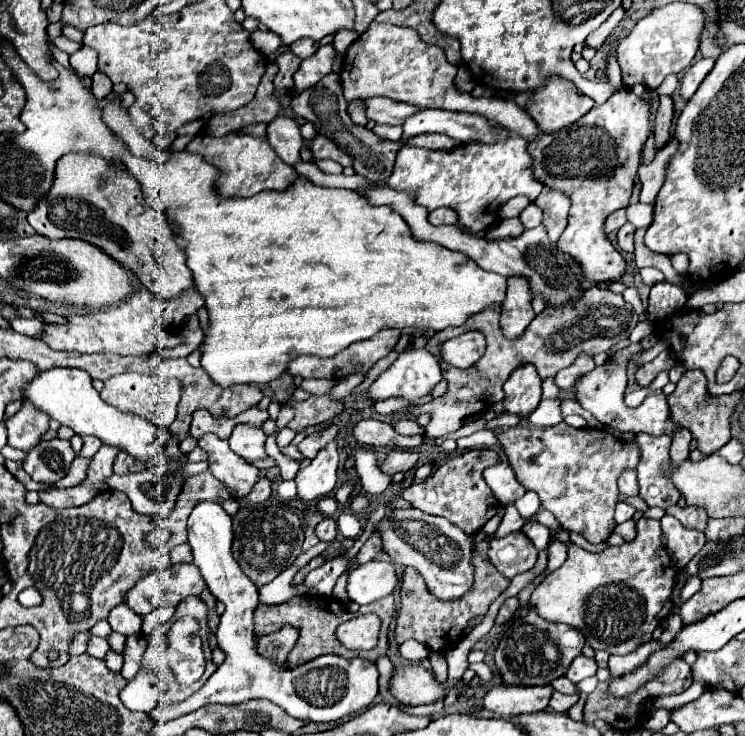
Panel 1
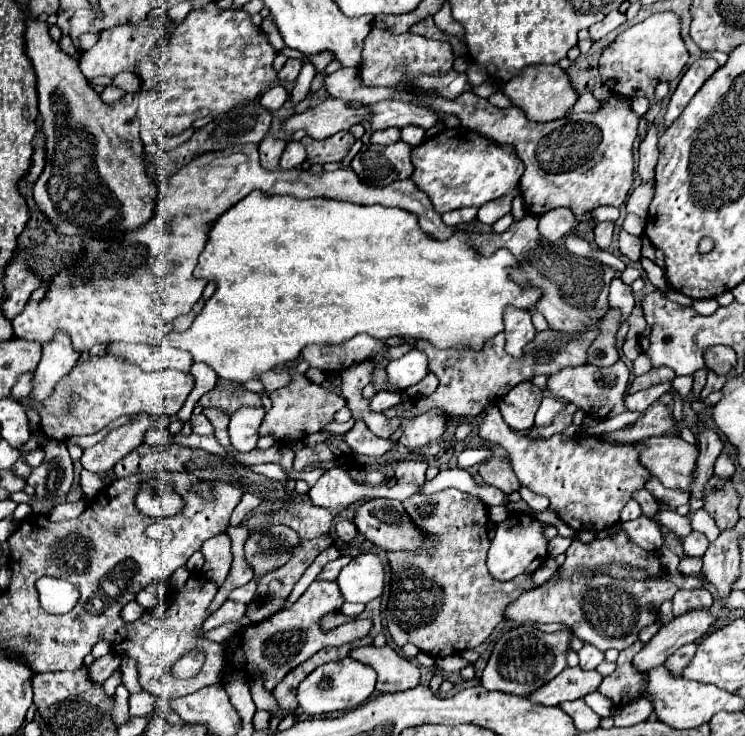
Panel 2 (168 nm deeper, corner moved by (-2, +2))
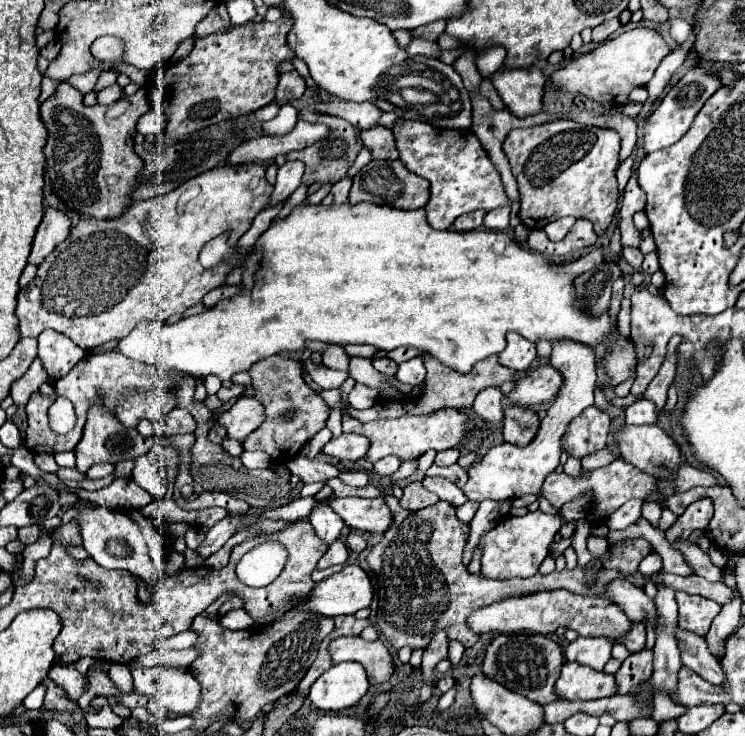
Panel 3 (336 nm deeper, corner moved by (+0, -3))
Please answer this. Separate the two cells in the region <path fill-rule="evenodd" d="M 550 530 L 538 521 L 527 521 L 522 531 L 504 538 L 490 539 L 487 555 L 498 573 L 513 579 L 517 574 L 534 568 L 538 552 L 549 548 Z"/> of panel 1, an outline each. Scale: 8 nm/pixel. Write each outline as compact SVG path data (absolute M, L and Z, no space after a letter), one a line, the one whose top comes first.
M527 521L521 532L524 532L524 534L532 540L532 543L534 543L534 546L539 551L549 548L548 542L550 542L550 530L548 530L546 526L540 524L540 522Z
M512 532L504 538L490 539L489 543L489 562L506 579L513 579L517 574L534 568L539 550L524 532Z

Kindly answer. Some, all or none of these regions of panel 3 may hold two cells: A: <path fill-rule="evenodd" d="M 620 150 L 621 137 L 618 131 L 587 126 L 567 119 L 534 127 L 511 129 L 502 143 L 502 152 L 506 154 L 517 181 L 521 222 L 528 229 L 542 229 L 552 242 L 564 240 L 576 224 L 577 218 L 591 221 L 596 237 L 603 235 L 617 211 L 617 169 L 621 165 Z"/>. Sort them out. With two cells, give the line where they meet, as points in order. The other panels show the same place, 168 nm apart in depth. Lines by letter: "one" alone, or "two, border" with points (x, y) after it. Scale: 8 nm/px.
A: two, border (576, 218), (573, 215), (562, 215), (549, 222), (543, 229)

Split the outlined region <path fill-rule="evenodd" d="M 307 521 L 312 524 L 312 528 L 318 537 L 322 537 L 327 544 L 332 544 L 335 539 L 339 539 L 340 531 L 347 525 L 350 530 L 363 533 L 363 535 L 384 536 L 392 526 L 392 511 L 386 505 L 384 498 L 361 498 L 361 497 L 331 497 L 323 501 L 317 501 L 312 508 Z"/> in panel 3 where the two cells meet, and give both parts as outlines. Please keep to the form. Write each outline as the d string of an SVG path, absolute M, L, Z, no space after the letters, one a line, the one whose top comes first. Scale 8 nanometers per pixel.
M331 497L329 502L350 530L363 535L384 536L392 526L392 511L384 498Z
M330 498L317 501L310 512L310 516L307 517L307 521L312 524L318 537L322 537L327 544L332 544L335 539L339 539L340 531L342 531L345 523L332 509L329 501Z

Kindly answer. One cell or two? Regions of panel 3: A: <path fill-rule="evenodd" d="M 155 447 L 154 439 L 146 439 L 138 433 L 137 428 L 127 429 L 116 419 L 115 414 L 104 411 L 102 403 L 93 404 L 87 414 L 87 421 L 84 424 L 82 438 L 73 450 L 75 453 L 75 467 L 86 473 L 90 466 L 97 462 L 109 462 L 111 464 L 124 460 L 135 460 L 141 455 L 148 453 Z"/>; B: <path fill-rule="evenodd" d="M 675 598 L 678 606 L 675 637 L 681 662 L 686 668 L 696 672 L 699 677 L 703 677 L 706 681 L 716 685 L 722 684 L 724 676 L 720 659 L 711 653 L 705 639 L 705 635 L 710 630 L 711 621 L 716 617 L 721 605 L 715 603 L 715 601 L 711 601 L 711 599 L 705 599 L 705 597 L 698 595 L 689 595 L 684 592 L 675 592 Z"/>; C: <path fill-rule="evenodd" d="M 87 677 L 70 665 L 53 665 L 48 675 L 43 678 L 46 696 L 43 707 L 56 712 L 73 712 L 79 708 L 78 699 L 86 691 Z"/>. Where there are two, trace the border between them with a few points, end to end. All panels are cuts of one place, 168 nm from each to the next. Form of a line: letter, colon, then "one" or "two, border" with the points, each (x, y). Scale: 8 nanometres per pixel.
A: one
B: two, border (677, 626), (691, 632), (704, 636)
C: two, border (47, 675), (63, 688), (77, 702)

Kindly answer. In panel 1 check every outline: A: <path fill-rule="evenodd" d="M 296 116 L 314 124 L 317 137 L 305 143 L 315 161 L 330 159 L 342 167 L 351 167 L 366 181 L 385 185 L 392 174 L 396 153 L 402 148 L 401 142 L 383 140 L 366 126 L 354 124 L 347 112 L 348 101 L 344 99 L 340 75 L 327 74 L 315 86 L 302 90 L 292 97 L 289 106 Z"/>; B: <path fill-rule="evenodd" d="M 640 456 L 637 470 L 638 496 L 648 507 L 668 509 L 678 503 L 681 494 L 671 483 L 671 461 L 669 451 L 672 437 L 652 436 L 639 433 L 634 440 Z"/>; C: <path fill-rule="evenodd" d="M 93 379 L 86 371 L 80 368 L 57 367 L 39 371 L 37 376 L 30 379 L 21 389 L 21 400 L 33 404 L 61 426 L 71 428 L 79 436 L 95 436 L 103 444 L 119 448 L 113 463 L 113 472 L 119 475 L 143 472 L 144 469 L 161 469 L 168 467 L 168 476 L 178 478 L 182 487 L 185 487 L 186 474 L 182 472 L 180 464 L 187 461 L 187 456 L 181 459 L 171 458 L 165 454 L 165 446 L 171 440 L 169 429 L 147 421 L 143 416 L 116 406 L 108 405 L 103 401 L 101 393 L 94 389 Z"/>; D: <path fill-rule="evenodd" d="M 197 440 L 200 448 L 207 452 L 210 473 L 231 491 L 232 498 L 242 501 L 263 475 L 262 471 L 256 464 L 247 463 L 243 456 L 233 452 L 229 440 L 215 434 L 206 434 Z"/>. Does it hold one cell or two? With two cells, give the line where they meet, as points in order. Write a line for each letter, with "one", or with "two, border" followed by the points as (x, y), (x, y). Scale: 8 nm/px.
A: two, border (317, 135), (325, 135), (331, 139), (349, 155), (353, 165)
B: one
C: two, border (121, 452), (125, 451), (132, 457), (135, 457), (145, 468)
D: one

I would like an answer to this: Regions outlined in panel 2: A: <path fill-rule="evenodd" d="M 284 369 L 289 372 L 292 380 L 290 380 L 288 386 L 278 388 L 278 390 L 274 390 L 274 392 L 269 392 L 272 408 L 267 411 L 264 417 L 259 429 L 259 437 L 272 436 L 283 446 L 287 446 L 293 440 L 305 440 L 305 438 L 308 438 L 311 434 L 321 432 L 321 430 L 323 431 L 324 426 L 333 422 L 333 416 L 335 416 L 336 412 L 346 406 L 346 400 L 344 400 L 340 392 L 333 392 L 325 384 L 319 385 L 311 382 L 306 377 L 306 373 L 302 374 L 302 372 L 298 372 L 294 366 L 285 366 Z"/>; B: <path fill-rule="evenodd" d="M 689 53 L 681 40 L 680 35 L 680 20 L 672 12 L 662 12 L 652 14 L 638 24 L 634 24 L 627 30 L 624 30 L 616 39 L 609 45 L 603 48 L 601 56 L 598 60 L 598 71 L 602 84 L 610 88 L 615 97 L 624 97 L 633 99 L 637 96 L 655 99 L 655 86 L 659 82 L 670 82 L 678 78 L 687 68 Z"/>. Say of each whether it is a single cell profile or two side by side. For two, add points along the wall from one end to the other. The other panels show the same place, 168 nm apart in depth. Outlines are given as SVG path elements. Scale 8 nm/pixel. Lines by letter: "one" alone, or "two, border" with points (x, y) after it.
A: one
B: one

